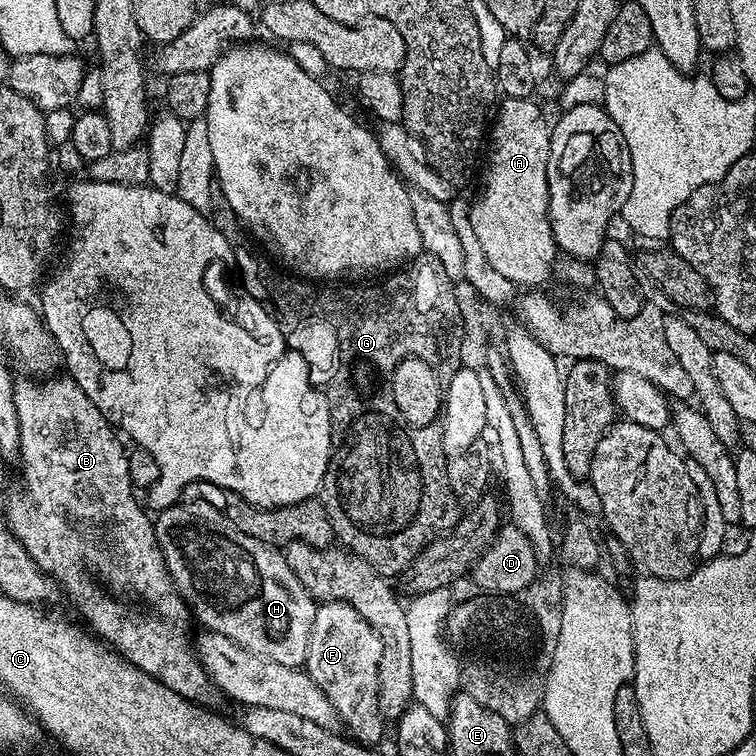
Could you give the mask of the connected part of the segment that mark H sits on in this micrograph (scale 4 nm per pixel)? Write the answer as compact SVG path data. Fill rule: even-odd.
M176 502L170 508L161 511L155 517L154 527L156 529L156 544L160 548L160 555L164 558L164 564L168 568L168 573L172 576L172 582L176 586L177 592L184 598L184 603L188 605L191 615L197 616L201 620L203 627L209 632L217 632L226 638L230 638L238 646L242 646L246 650L250 650L259 656L268 656L274 662L278 662L282 666L290 666L291 668L300 668L306 661L306 650L310 646L310 630L314 626L314 618L316 617L317 601L312 599L312 595L302 586L302 582L298 582L298 578L294 574L294 570L290 570L290 566L286 562L283 551L279 547L271 544L263 544L254 538L250 538L250 534L246 534L242 530L238 530L238 526L233 520L228 519L223 511L220 512L212 504L184 504L185 502Z

